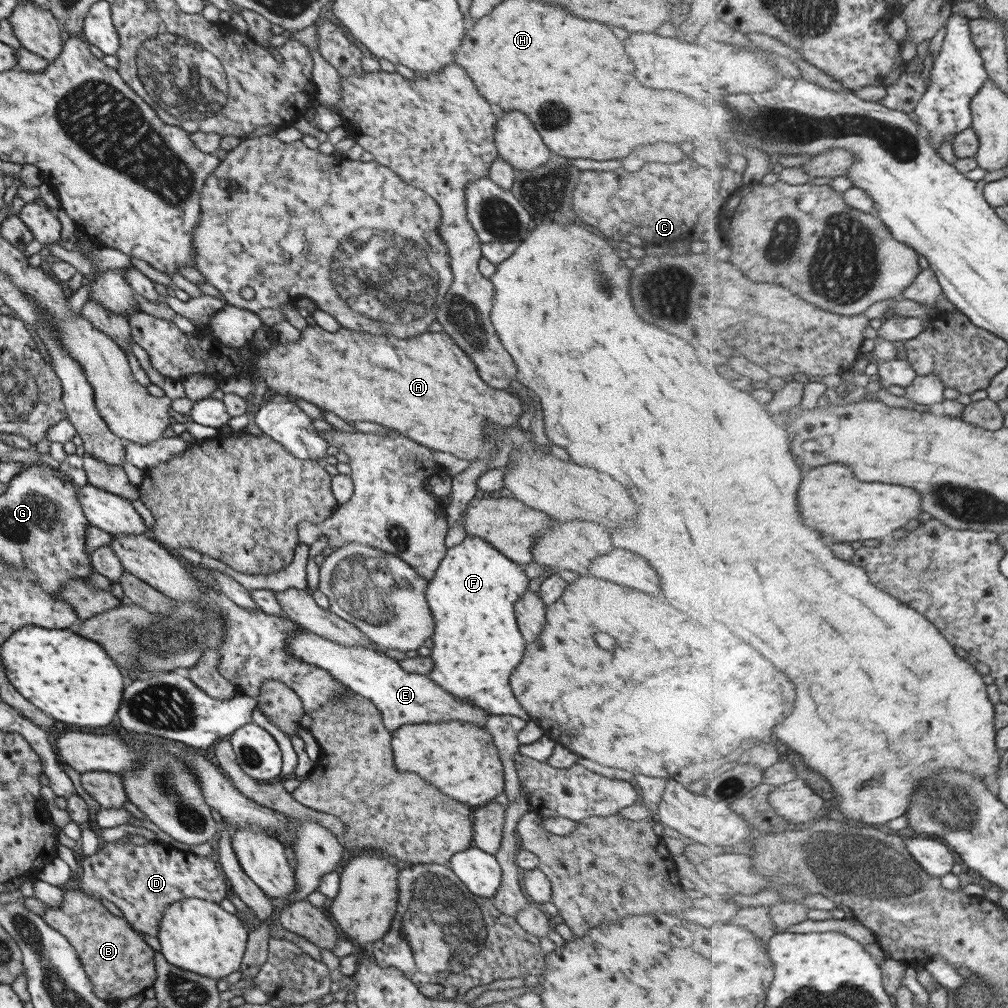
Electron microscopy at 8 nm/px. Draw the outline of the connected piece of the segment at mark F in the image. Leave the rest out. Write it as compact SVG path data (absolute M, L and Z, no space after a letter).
M469 535L453 548L446 548L443 559L425 586L425 602L433 618L433 635L429 658L434 665L427 676L447 694L457 700L473 703L489 715L510 714L529 721L530 716L521 708L509 688L510 674L523 654L523 638L517 630L514 603L528 588L528 579L522 566L507 560L503 554L482 538Z

